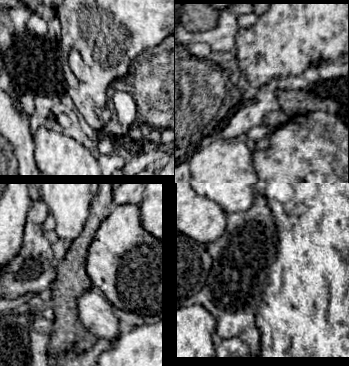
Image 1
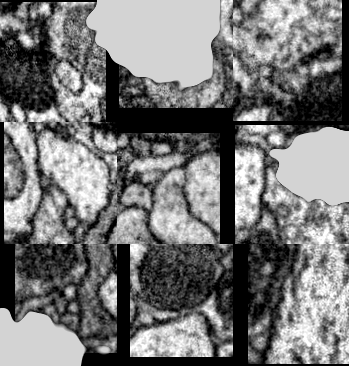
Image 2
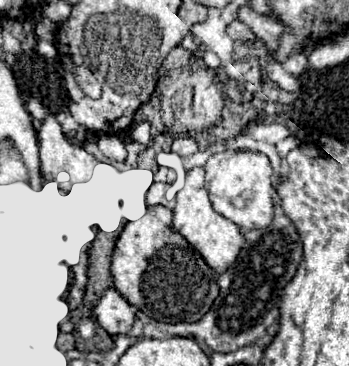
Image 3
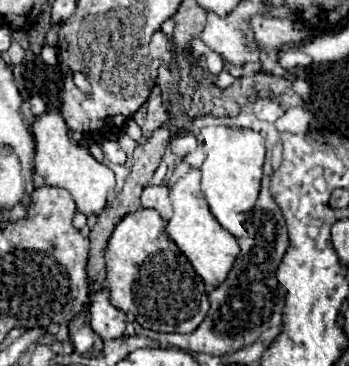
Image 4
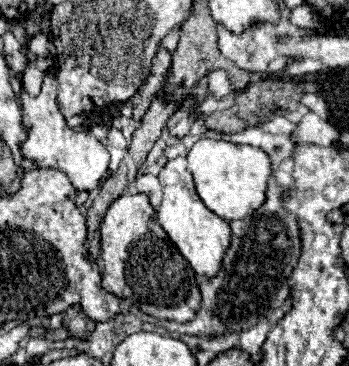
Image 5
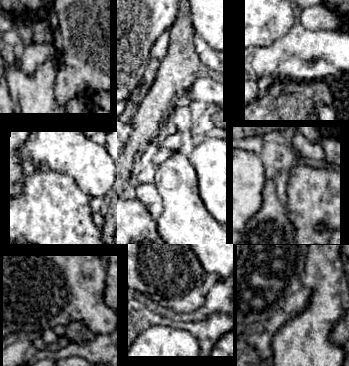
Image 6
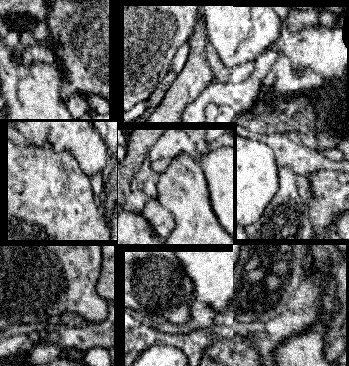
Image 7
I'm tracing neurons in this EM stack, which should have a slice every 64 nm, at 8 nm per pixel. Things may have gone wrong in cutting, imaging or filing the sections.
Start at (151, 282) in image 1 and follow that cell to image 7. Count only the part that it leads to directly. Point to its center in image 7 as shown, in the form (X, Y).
(146, 279)

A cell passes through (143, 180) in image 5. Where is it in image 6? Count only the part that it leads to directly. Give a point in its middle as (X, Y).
(148, 193)

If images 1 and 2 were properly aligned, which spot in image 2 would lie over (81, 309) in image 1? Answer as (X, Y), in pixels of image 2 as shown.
(106, 300)

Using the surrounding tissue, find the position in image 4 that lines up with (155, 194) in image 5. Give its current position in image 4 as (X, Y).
(165, 211)

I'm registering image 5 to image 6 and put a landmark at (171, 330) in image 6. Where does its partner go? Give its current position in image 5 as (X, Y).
(162, 338)

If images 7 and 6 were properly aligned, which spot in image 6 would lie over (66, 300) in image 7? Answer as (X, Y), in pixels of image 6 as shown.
(70, 310)

